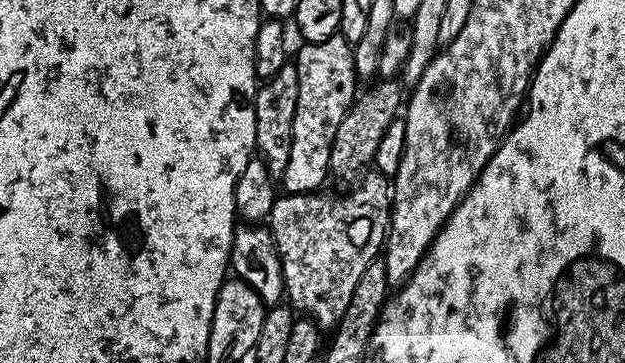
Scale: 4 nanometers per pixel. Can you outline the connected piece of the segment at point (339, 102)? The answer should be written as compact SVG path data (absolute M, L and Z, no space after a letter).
M341 32L320 43L306 43L301 47L296 58L300 95L296 99L296 119L292 123L292 155L288 155L288 167L284 167L280 178L281 188L283 185L286 193L312 193L325 186L322 184L328 181L336 127L340 127L340 119L344 119L353 105L360 85L354 69L354 50Z

